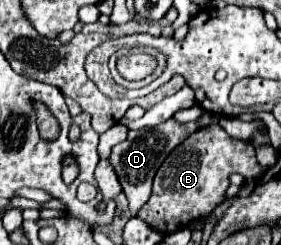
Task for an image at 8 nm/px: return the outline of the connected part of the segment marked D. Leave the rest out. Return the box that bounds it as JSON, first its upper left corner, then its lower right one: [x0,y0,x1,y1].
[110,112,214,216]

